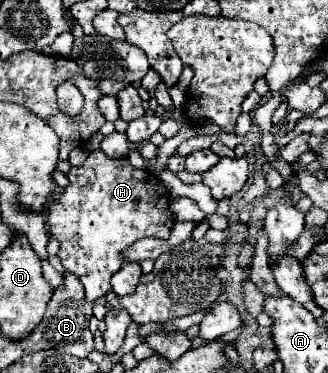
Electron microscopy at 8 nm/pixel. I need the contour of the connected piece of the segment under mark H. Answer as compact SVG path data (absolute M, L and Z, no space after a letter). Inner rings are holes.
M92 151L82 167L72 167L68 173L70 185L56 195L56 201L48 209L50 237L60 243L58 257L64 269L72 269L86 287L86 297L90 301L104 297L112 291L110 277L122 267L122 249L132 245L142 237L168 239L174 227L174 215L170 211L168 193L160 179L148 169L134 169L128 159L110 159L102 151Z

